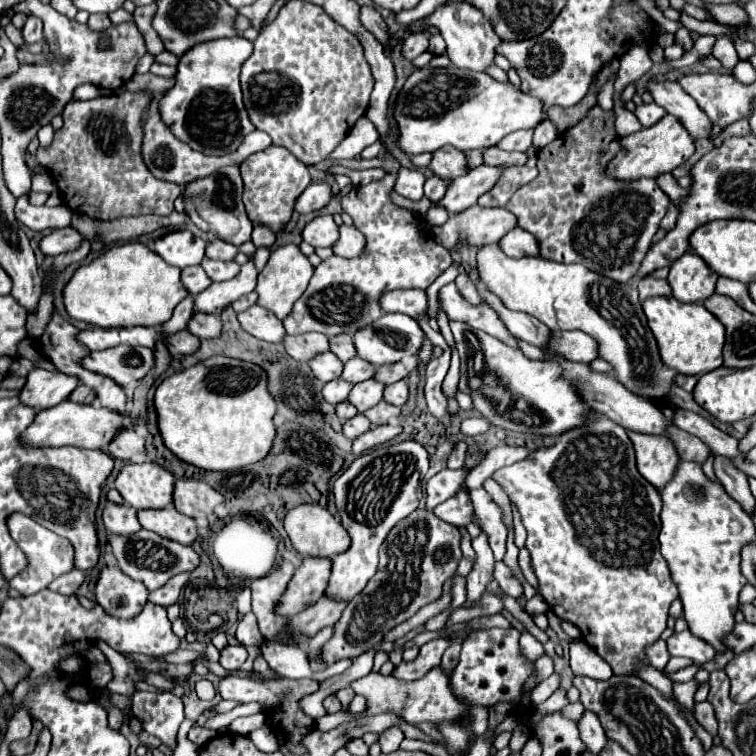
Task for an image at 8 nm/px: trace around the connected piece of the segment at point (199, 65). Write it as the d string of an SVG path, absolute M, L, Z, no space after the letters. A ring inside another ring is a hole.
M231 37L199 43L181 55L175 85L159 97L161 119L179 141L203 155L221 157L237 151L243 139L255 131L245 111L239 85L239 69L251 51L251 41L245 37Z

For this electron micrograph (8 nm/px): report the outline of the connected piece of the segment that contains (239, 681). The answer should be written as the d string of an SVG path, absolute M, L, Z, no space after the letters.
M229 675L225 679L221 679L219 683L219 693L223 699L231 699L237 701L241 705L247 703L259 703L261 711L267 715L271 729L281 735L283 745L295 753L295 755L307 755L307 749L303 745L303 739L313 731L315 727L315 719L309 717L299 701L305 695L311 695L319 689L319 681L315 679L265 679L265 681L253 681L253 679L245 679L241 675Z

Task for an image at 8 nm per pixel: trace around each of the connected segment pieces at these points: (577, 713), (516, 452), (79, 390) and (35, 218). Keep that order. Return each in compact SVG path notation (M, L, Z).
M580 701L575 703L569 703L562 710L563 716L572 719L575 723L579 721L585 711Z
M499 445L499 447L493 447L487 451L483 463L479 467L475 467L475 471L469 473L467 477L467 485L471 489L477 489L483 485L485 479L491 477L491 473L495 473L495 469L501 469L503 465L511 465L513 461L519 461L519 459L525 459L529 457L529 449L525 447L519 447L519 445Z
M79 383L75 387L75 391L67 397L69 401L75 401L75 403L85 403L85 405L91 405L95 403L95 393L91 393L91 389L87 389L83 383Z
M23 195L19 201L17 201L17 207L15 207L15 213L17 213L17 219L33 229L33 231L45 231L45 229L61 229L61 227L69 227L71 225L71 209L67 207L33 207L27 203L27 195Z

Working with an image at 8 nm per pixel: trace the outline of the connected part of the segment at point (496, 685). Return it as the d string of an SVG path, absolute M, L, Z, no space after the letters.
M483 629L471 633L461 649L459 665L451 675L451 689L471 705L491 707L499 701L511 701L523 691L525 679L533 673L533 665L523 663L519 657L519 631L517 629Z

